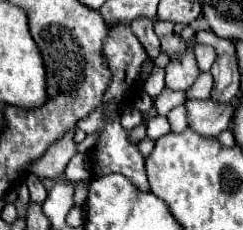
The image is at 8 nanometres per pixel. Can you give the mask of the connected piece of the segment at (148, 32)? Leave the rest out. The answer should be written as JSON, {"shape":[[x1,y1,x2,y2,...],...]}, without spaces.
{"shape":[[137,18,131,23,131,30,143,45,149,59,156,59,160,54,160,41,153,28,153,20]]}

